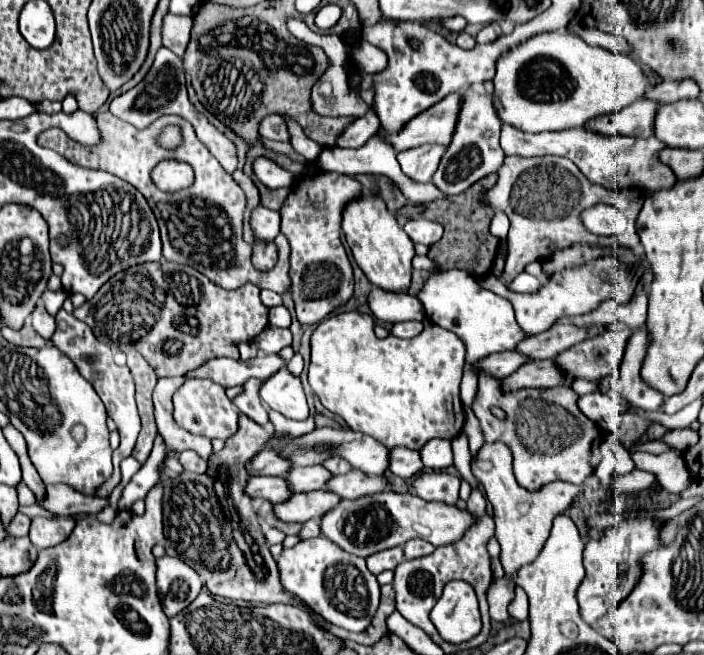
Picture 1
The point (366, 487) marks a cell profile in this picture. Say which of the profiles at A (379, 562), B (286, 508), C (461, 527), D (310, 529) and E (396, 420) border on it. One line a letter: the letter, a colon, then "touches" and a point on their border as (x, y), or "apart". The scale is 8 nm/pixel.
A: apart
B: touches (334, 492)
C: touches (365, 495)
D: apart
E: apart

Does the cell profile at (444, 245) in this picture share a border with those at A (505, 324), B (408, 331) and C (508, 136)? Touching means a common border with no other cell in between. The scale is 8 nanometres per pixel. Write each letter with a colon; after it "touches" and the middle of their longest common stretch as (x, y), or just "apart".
A: touches (458, 268)
B: apart
C: apart

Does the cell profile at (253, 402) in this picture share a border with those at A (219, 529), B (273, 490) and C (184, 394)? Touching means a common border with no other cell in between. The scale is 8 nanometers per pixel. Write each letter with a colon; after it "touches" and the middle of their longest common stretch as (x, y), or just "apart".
A: touches (253, 420)
B: apart
C: touches (236, 407)

